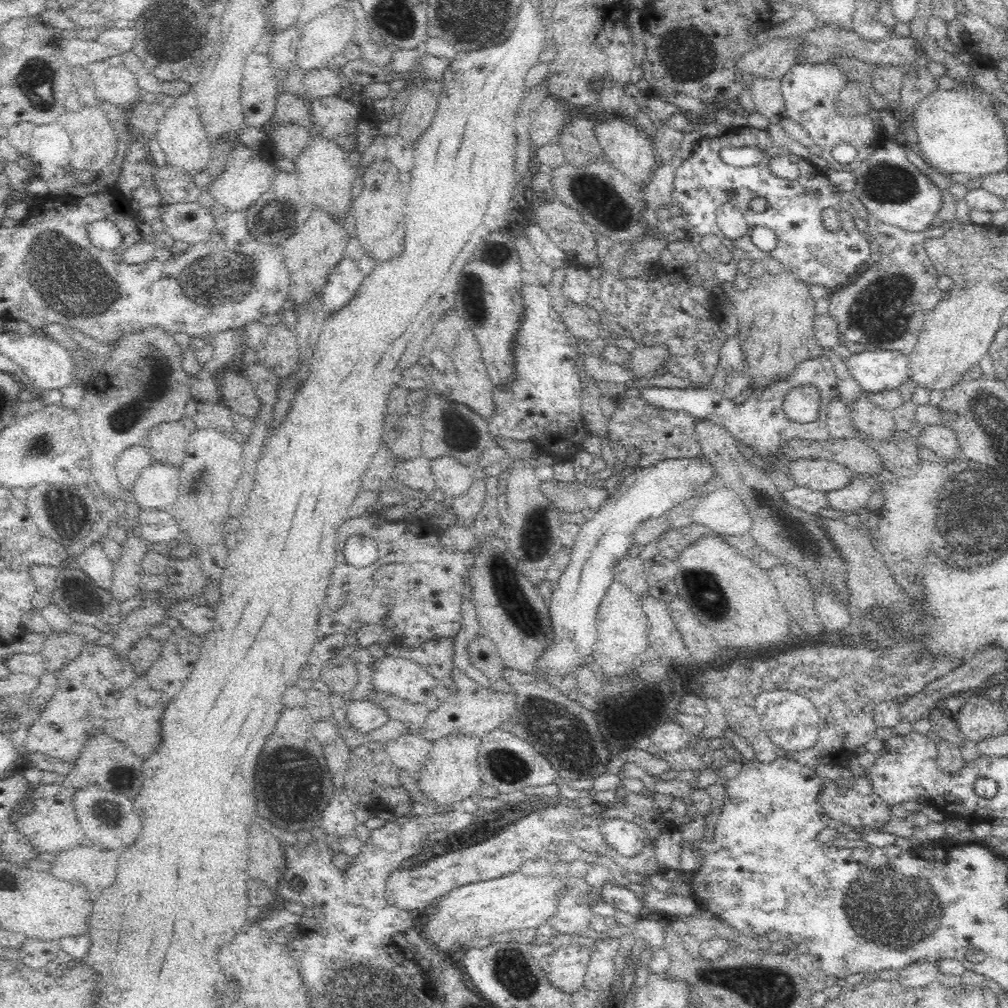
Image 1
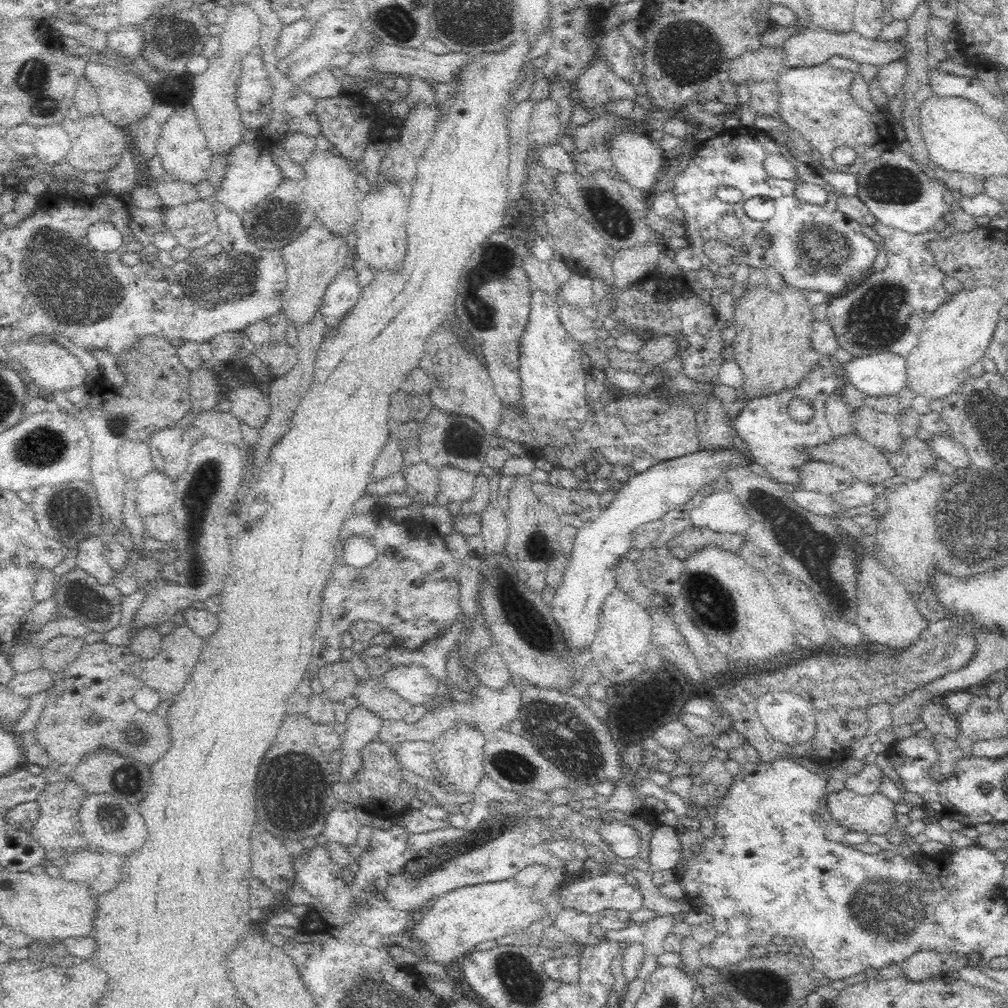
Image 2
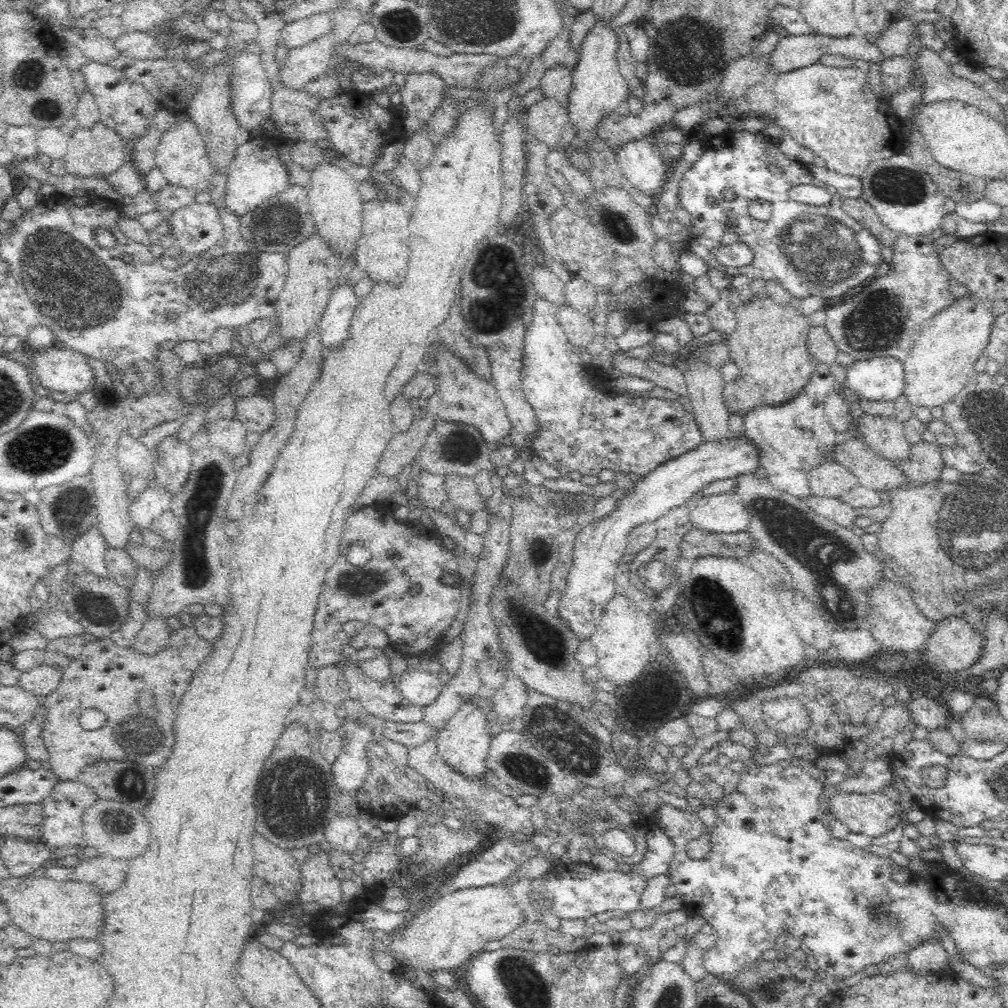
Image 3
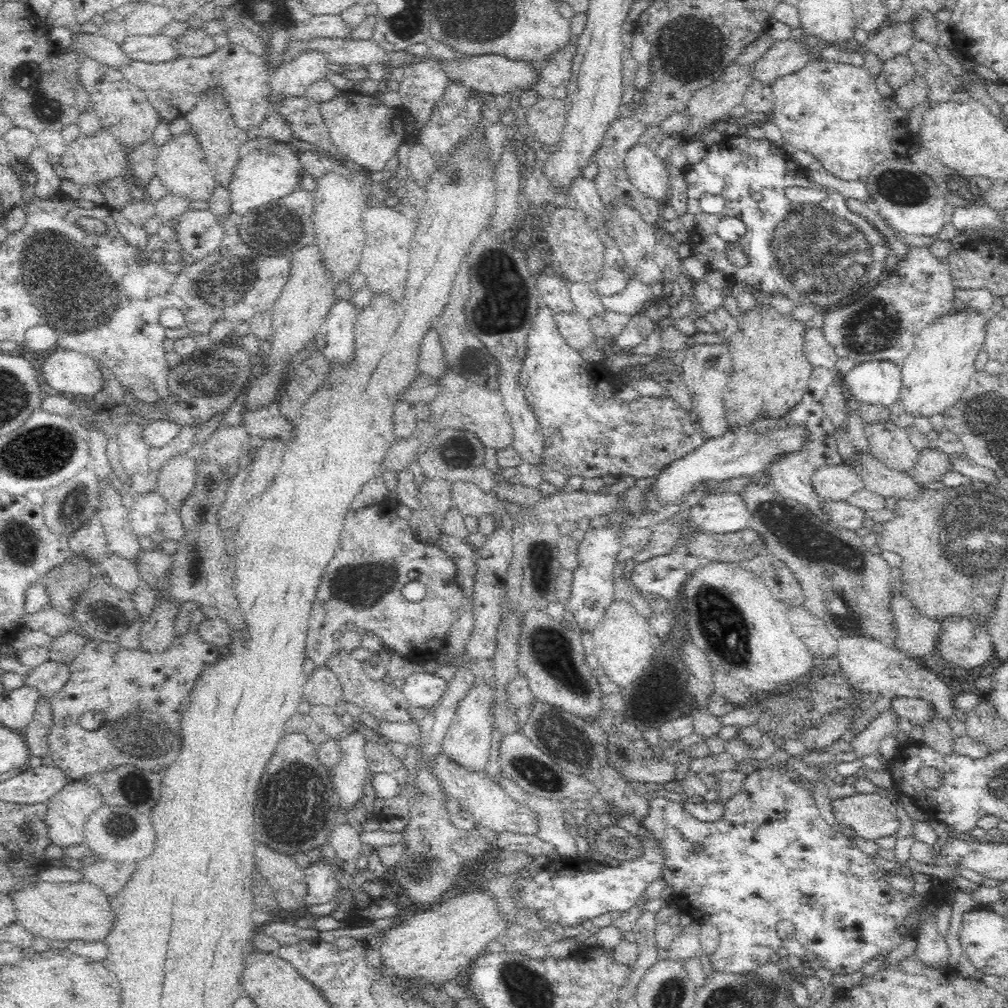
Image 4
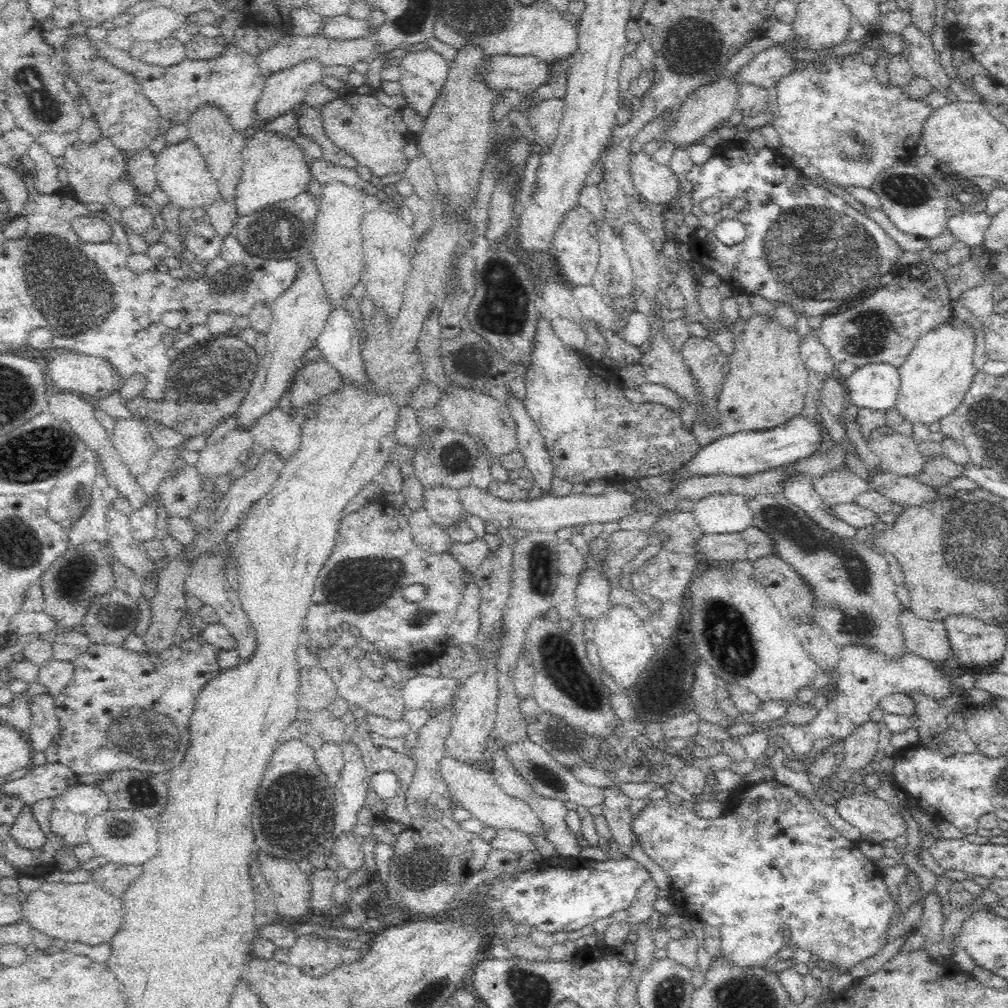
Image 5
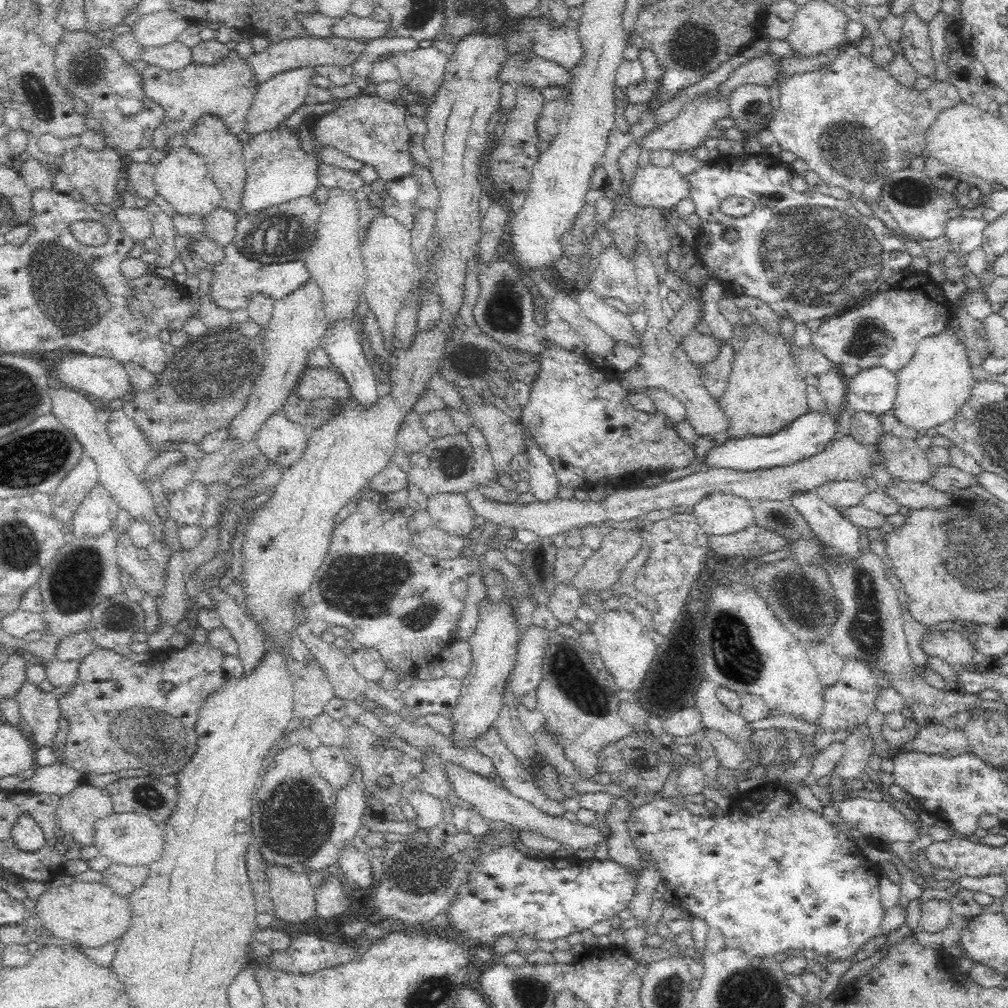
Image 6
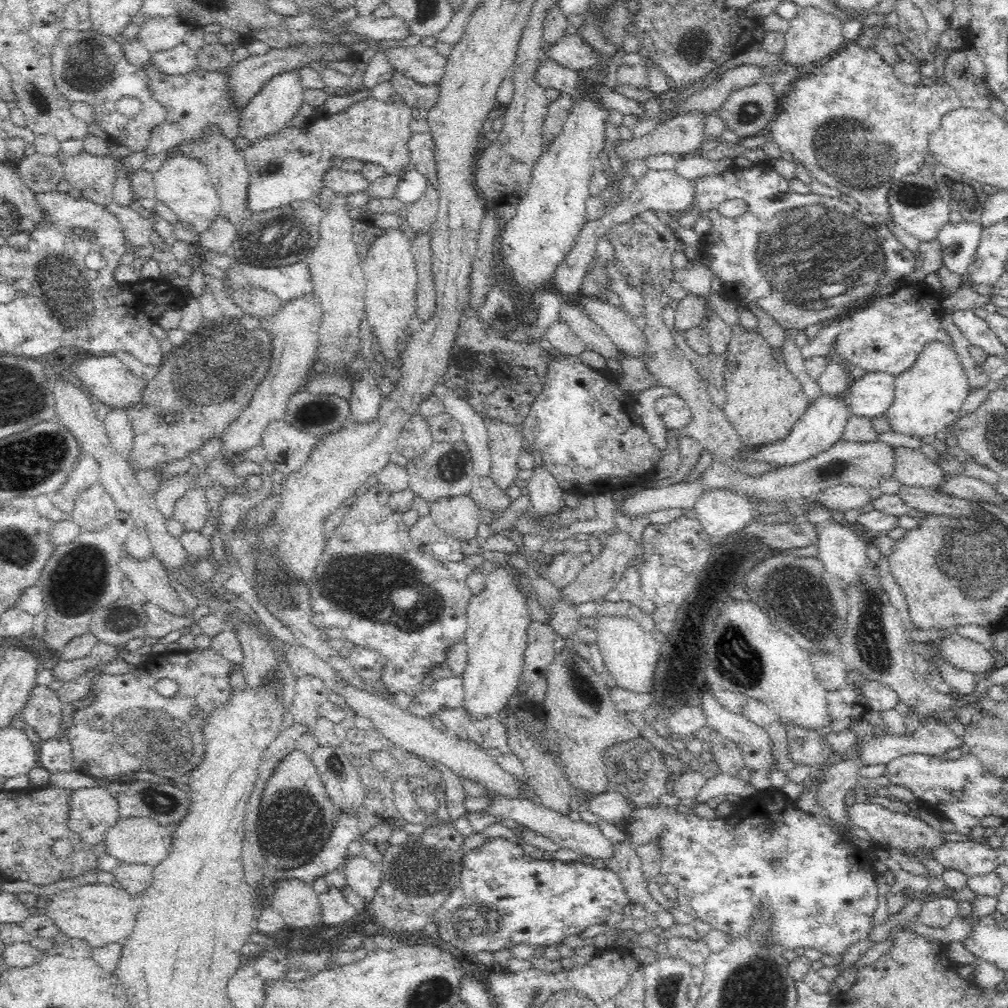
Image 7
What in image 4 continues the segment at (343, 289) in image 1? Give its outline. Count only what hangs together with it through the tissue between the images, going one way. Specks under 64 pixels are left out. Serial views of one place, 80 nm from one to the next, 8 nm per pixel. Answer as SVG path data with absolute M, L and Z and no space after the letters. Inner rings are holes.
M348 300L336 301L330 308L330 312L325 316L325 323L315 337L323 356L335 364L350 364L352 362L354 338L354 320L356 320L358 310L354 308L353 302Z

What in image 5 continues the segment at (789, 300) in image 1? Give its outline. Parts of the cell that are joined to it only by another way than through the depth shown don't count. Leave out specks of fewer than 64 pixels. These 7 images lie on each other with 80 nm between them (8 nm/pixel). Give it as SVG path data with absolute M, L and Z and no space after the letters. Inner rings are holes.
M752 313L748 320L740 319L735 324L733 335L735 347L730 358L730 370L724 377L725 381L718 396L717 410L720 423L714 429L709 430L706 426L694 426L694 435L701 448L706 448L722 436L742 431L764 432L778 428L777 426L782 426L791 418L798 417L804 408L809 369L801 358L801 337L798 336L795 326L784 328L775 317L763 318L760 314Z

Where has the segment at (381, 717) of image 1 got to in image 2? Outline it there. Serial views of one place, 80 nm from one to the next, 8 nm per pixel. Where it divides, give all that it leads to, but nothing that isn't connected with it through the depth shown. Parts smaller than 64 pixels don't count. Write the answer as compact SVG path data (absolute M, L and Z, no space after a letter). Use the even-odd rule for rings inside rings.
M362 704L356 706L348 713L347 719L344 722L346 725L345 735L341 736L344 760L342 760L342 764L338 764L338 776L340 780L348 782L348 784L355 776L357 776L358 780L358 772L360 772L363 766L360 750L362 750L368 742L375 740L376 733L381 729L382 722L383 720L376 716L376 713L370 711L368 707L364 707Z

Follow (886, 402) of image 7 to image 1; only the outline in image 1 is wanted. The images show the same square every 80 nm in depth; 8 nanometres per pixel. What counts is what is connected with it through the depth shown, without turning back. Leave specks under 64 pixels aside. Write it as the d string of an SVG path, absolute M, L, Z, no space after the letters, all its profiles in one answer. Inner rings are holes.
M867 350L851 354L846 365L866 393L898 389L909 379L909 357L897 350Z

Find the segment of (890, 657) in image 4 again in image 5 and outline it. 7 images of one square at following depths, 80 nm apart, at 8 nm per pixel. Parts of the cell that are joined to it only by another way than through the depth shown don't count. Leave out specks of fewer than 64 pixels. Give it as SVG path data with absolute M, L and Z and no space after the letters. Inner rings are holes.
M846 645L839 649L839 674L836 685L836 692L832 694L832 700L824 705L817 715L805 725L785 723L777 726L775 733L780 740L785 740L792 748L794 754L802 757L808 754L814 746L814 740L822 738L844 739L850 736L861 724L869 721L870 711L879 707L879 702L884 696L890 694L907 694L921 692L938 702L946 700L950 694L955 692L946 677L932 665L931 661L906 652L899 656L899 659L888 659L884 653L872 647L864 645Z

